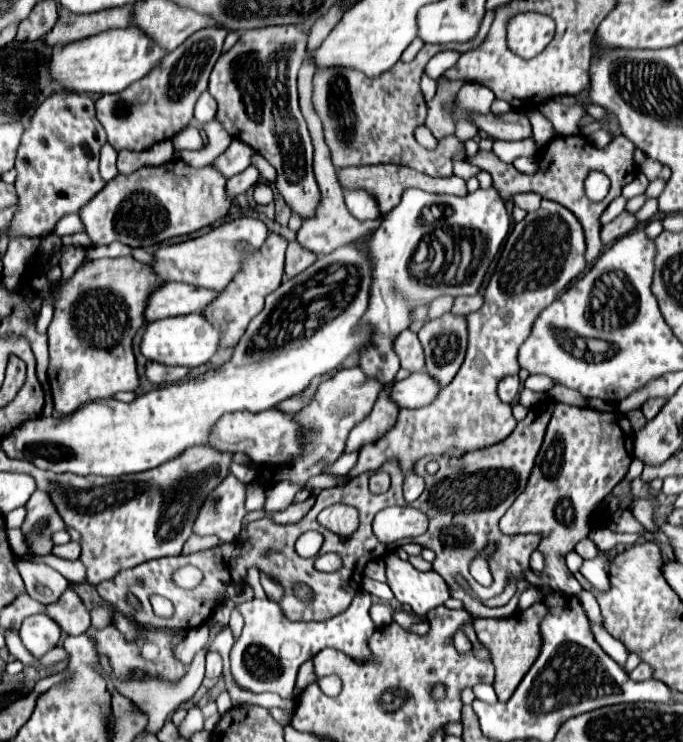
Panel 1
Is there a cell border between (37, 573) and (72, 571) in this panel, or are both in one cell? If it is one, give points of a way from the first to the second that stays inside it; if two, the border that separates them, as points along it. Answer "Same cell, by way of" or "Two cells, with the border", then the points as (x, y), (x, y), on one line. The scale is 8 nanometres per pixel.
Two cells, with the border (19, 560), (47, 564), (50, 568), (54, 568), (56, 572), (62, 574), (71, 585)

